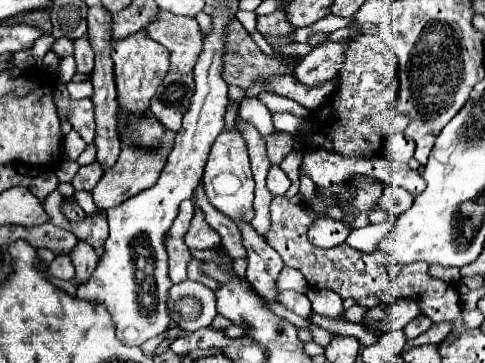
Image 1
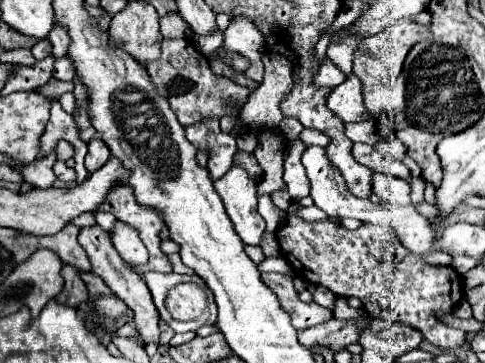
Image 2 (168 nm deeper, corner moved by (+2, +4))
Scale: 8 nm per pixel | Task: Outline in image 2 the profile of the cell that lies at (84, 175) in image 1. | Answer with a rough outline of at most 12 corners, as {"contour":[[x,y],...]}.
{"contour":[[100,138],[88,142],[86,170],[92,174],[110,160]]}

